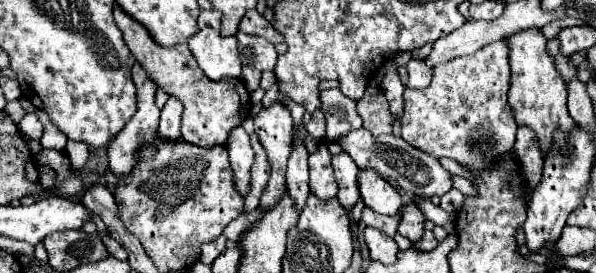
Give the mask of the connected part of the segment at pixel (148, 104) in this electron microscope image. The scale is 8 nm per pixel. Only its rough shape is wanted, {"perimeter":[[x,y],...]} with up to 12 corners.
{"perimeter":[[136,62],[138,112],[108,146],[114,176],[128,174],[136,150],[158,132],[156,82]]}

